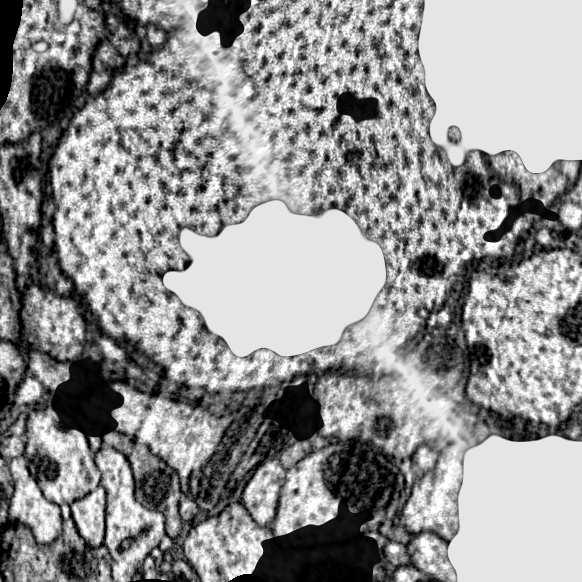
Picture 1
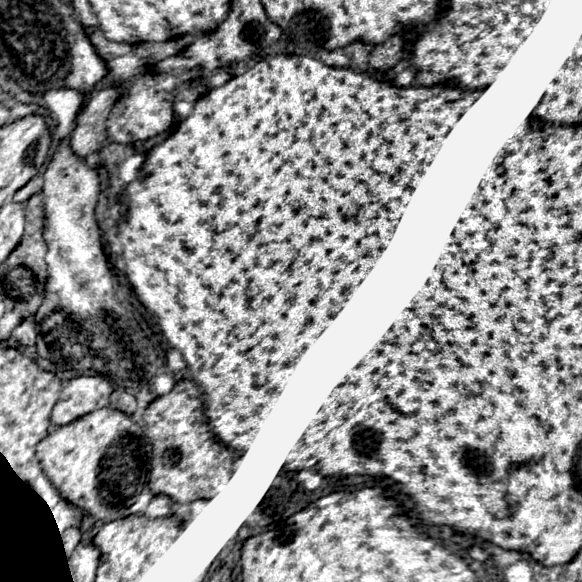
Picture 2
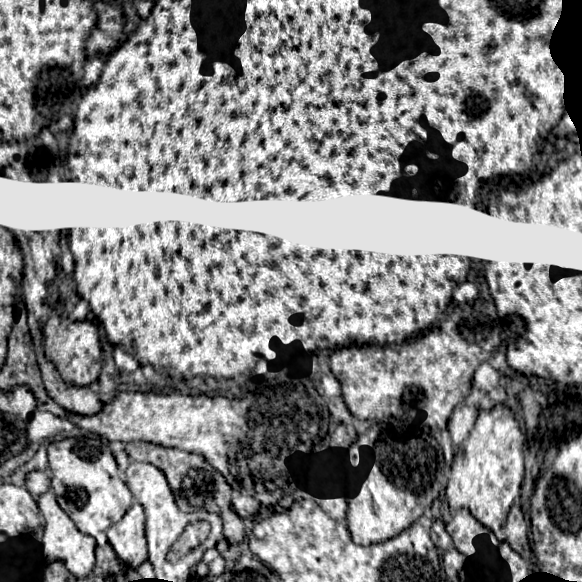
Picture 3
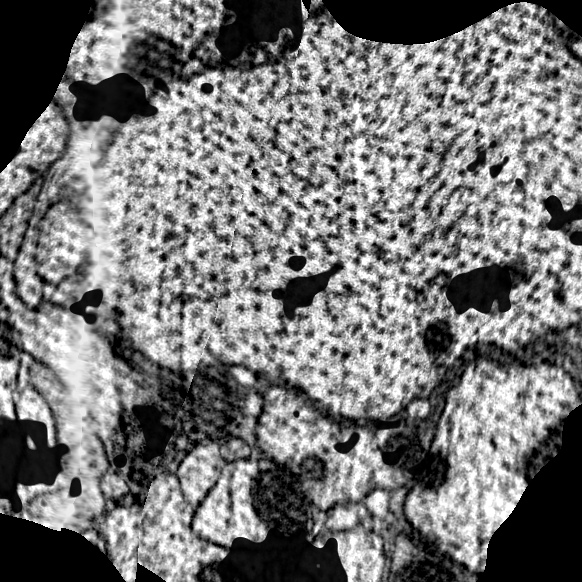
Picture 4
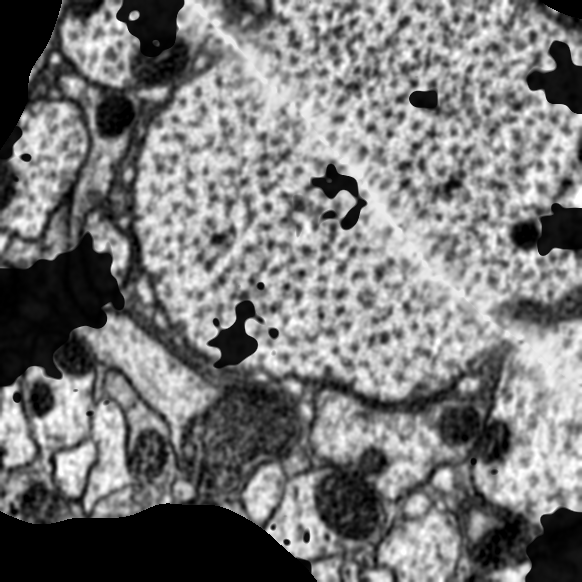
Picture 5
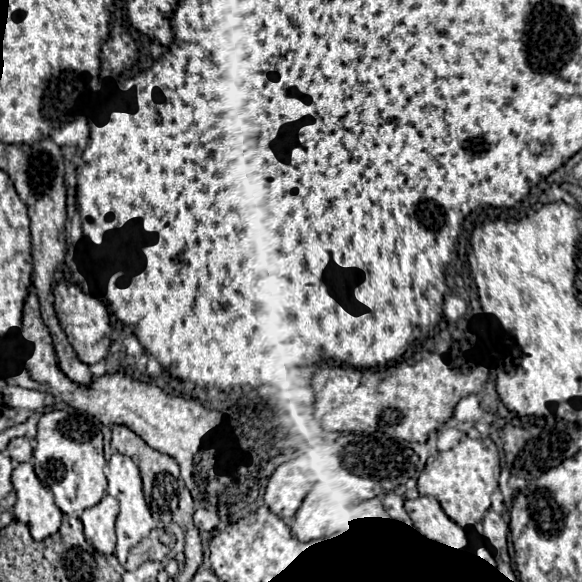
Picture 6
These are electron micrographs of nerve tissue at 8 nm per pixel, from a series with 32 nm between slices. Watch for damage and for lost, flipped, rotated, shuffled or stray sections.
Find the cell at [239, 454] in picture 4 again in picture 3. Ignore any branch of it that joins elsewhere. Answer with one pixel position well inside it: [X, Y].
[343, 439]

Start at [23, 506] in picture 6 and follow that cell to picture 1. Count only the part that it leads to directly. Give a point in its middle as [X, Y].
[30, 508]

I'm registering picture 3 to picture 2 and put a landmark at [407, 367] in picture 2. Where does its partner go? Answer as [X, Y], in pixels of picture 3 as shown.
[374, 132]

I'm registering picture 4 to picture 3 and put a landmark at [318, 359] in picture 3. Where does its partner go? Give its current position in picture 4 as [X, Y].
[259, 382]

